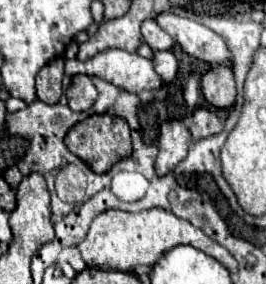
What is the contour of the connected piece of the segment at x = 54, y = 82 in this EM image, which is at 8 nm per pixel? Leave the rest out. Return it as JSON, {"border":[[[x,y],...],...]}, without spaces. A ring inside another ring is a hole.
{"border":[[[58,57],[54,61],[50,61],[46,67],[42,67],[42,71],[38,73],[36,79],[36,99],[44,101],[44,103],[58,103],[60,95],[62,95],[62,75],[64,75],[64,59]]]}

